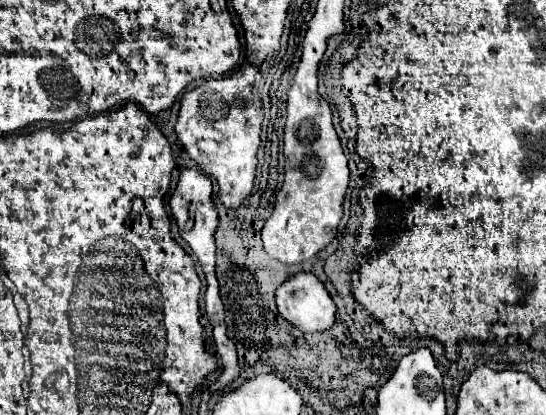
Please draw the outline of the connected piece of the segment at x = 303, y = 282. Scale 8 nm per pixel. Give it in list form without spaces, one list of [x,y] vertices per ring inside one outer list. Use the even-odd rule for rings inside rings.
[[[308,272],[294,274],[276,290],[276,306],[280,316],[302,332],[324,332],[330,330],[336,322],[336,304],[332,296],[324,288],[324,284],[314,274]]]

